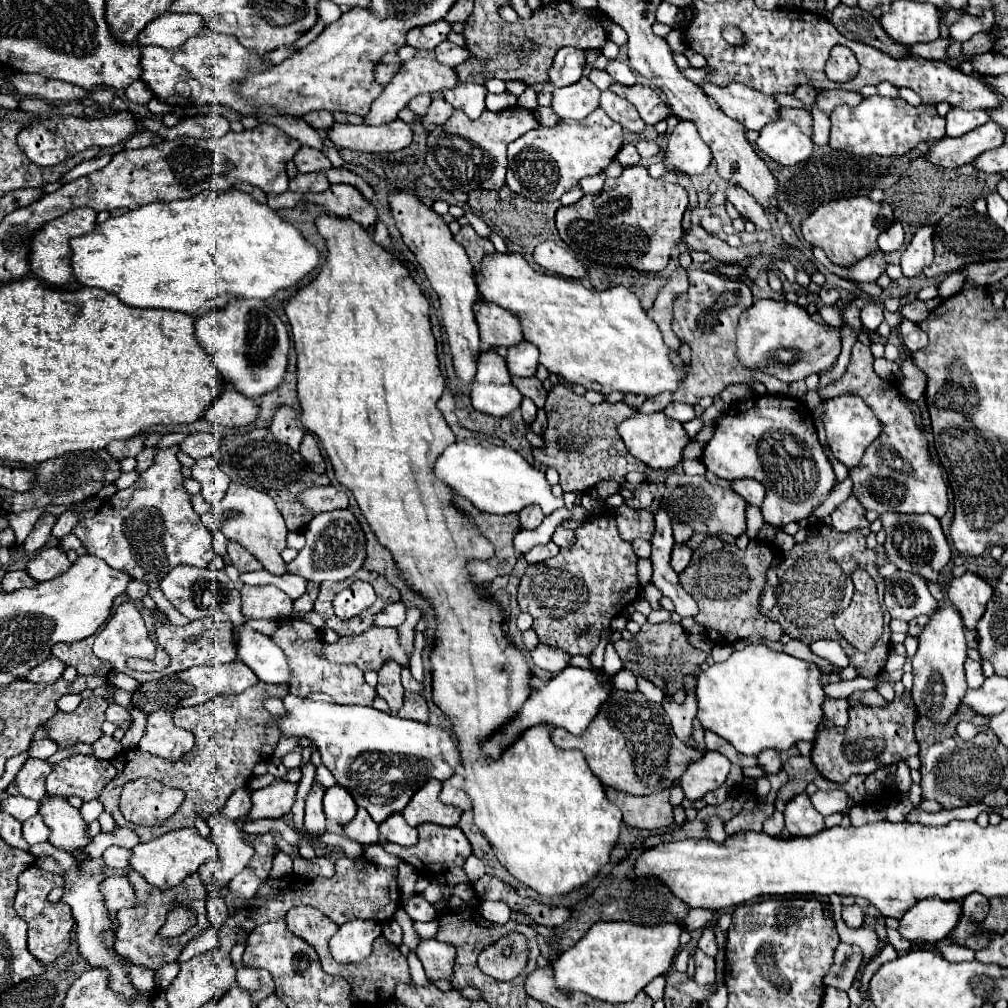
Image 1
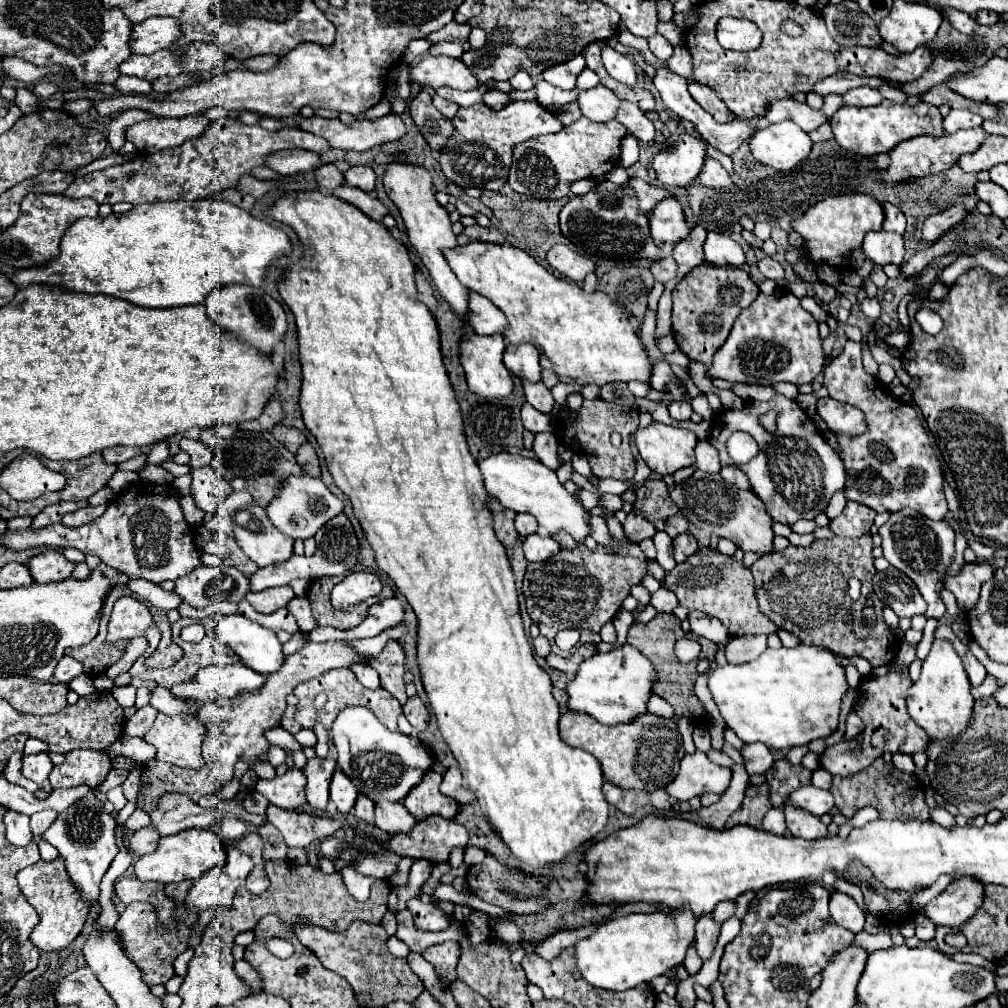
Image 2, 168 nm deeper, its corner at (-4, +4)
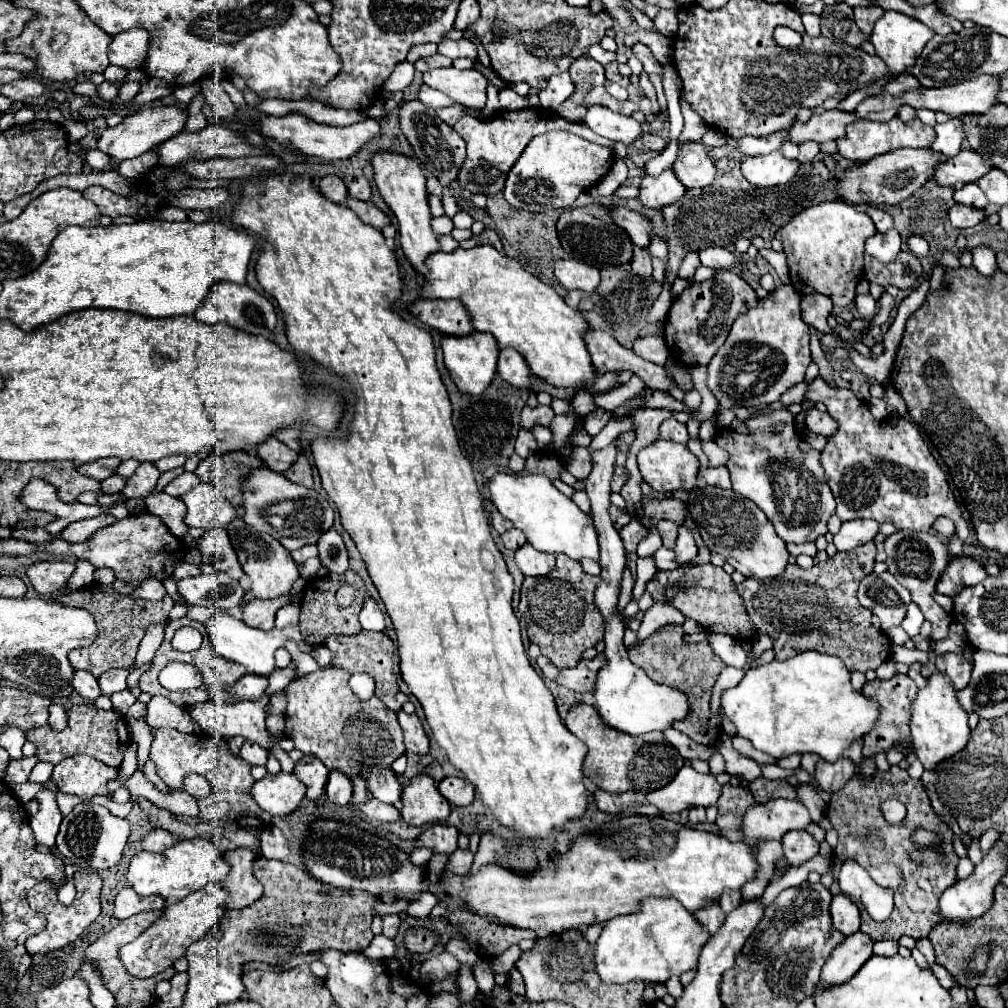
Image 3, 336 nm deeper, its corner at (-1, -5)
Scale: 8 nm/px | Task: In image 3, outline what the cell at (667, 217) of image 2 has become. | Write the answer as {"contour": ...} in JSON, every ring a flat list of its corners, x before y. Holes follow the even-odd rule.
{"contour":[[618,206,612,210,612,218,614,218,614,222,618,222,618,226,622,226,630,234,632,242,640,248,650,246,652,238,656,236,652,220,640,212]]}

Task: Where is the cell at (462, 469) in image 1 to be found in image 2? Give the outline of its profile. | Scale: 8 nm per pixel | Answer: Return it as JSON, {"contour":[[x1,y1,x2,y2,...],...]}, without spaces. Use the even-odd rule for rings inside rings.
{"contour":[[505,451,505,453,497,453,497,455,483,459,479,463,479,469,483,473,487,493,515,513,533,515,539,523,539,529,545,531,545,535,555,535,559,531,565,531,577,543,585,541,585,537,591,535,589,513,583,509,583,505,577,501,577,497,571,495,559,483,555,471,547,469,541,461]]}

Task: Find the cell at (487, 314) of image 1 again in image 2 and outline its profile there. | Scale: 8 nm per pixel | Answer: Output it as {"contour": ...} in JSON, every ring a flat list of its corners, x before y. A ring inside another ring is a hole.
{"contour":[[473,291,469,293,469,311,465,315,465,321,477,335,501,333,507,327,505,315,501,313,501,309,493,307,489,299]]}

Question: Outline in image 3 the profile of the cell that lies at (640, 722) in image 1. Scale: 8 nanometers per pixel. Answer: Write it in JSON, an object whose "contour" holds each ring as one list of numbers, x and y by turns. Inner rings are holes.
{"contour":[[590,704,572,706,564,724,588,746,588,754,584,760,586,778,590,778,598,788,610,794,624,794,630,790,642,790,648,794,672,782,678,770,684,766,680,752,664,738,662,732,648,732,642,736,622,734,606,726,598,718,598,714,594,714,594,706]]}

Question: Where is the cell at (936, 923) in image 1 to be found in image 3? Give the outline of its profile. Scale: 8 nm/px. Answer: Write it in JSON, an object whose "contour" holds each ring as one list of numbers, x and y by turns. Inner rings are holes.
{"contour":[[998,840,992,850,988,854,984,854,982,862,974,868,974,874,968,876,966,880,958,880,954,886,950,886,942,896,940,896,940,908,938,908,938,914,944,922,950,922,950,920,962,920,962,922,970,922,970,920,976,920,980,918,990,906,992,906,992,892,994,892,994,886,998,884,998,878,1002,878,1002,874,1006,872,1006,862,1002,862,1002,846,1004,840]]}

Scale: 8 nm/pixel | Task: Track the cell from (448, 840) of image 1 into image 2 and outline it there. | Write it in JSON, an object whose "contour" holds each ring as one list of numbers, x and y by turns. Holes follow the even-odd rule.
{"contour":[[427,817,417,821,409,833,397,833,387,843,401,857,427,859,433,865,447,861,453,847,465,847,469,833,463,825,443,819]]}

